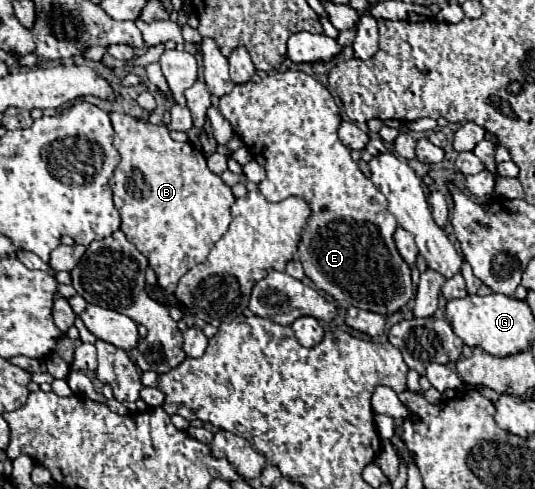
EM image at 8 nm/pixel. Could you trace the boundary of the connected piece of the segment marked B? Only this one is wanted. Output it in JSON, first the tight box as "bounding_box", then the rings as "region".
{"bounding_box":[109,112,235,288],"region":[[[111,112],[111,122],[115,128],[113,146],[121,154],[121,162],[109,180],[113,188],[113,202],[121,216],[121,230],[137,246],[137,250],[149,260],[149,266],[157,274],[157,284],[161,288],[175,286],[183,274],[187,274],[195,264],[207,260],[215,242],[227,232],[233,222],[231,206],[235,196],[231,188],[221,180],[219,174],[211,172],[207,158],[191,142],[175,142],[169,136],[167,126],[155,126],[151,122]]]}

